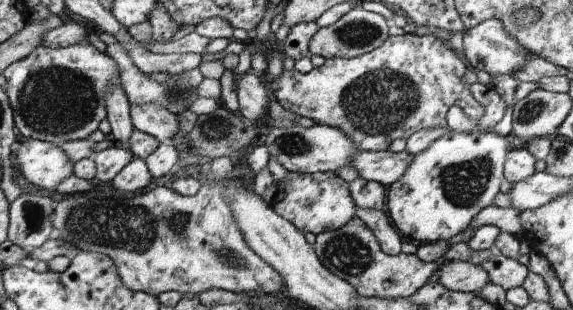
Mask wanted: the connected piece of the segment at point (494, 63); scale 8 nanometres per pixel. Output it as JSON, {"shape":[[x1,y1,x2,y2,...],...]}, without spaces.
{"shape":[[485,18,483,22,471,29,465,30,463,35,463,59,470,68,476,71,487,71,489,75,512,75,533,55,523,50,520,43,504,30,503,22,499,18]]}

